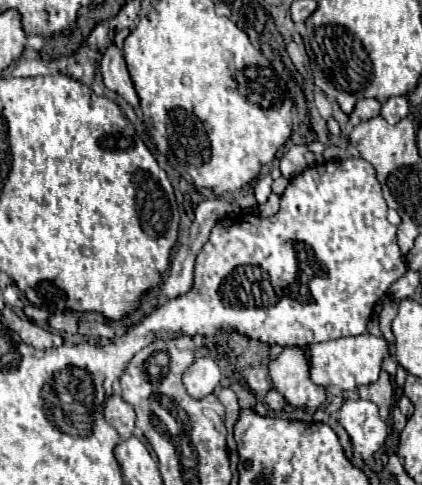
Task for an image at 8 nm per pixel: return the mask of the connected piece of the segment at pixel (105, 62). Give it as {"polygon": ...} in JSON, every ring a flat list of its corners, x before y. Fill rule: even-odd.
{"polygon":[[110,44,102,56,100,72,104,78,106,88,118,92,128,104,138,106,138,94,134,90,134,84,130,80,130,74,126,70,126,60,122,56,122,50,116,44]]}

